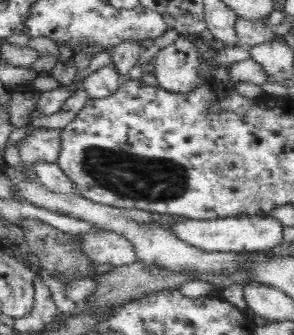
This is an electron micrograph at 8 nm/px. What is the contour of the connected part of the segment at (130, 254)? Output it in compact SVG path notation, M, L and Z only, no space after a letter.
M116 231L82 235L82 241L86 253L102 267L106 263L116 266L132 264L139 259L134 242Z

